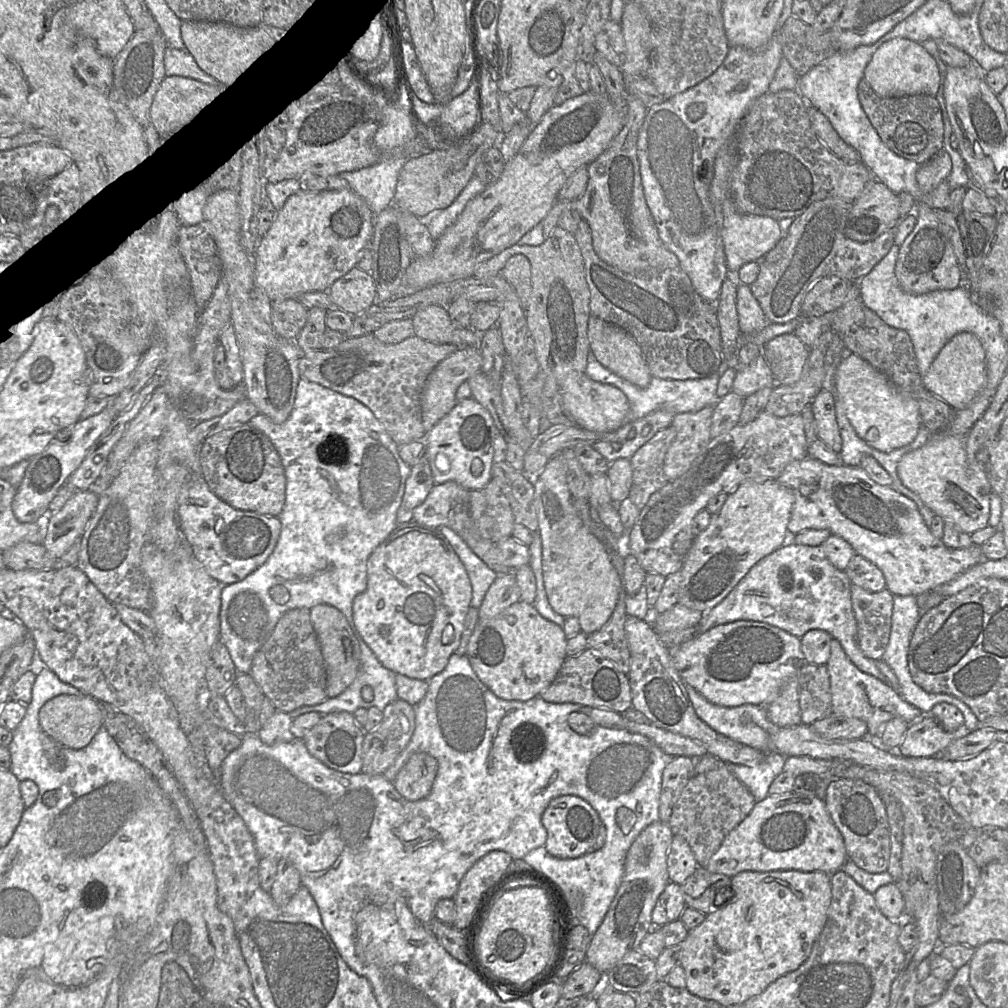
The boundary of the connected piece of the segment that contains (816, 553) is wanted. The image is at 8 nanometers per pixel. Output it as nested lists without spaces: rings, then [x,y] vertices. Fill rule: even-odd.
[[[788,540],[756,563],[719,604],[704,614],[697,626],[697,634],[740,620],[767,623],[798,638],[814,629],[823,630],[839,641],[860,671],[887,683],[875,661],[866,657],[858,646],[850,586],[845,571],[829,562],[821,545],[799,545]]]

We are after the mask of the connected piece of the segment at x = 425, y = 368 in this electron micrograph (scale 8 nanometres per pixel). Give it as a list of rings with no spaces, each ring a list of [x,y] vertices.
[[[368,334],[347,338],[331,350],[302,354],[298,368],[301,378],[352,397],[368,407],[399,446],[424,441],[427,432],[422,422],[421,394],[426,379],[442,360],[458,349],[456,344],[438,344],[417,336],[388,345]]]

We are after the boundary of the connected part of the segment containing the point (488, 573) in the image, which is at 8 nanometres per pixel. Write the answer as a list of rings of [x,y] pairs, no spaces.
[[[440,527],[439,531],[464,565],[472,586],[471,607],[479,609],[486,593],[498,575],[451,528]]]

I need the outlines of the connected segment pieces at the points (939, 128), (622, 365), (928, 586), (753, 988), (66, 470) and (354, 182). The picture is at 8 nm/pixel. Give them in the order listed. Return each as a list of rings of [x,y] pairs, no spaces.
[[[864,78],[858,84],[858,99],[881,140],[895,154],[923,165],[944,146],[944,122],[939,102],[929,95],[880,97]]]
[[[590,313],[588,339],[590,350],[604,367],[640,388],[649,385],[653,376],[641,347],[629,333]]]
[[[806,456],[802,460],[790,463],[776,480],[780,484],[790,488],[794,494],[795,500],[791,511],[790,521],[787,525],[787,530],[790,536],[796,535],[805,530],[814,529],[828,530],[831,534],[843,538],[852,546],[857,555],[864,557],[865,559],[876,565],[882,571],[886,580],[886,588],[890,591],[893,596],[919,596],[921,594],[933,590],[934,588],[942,584],[953,580],[970,567],[984,560],[991,560],[985,559],[984,554],[981,550],[981,546],[976,546],[974,544],[968,548],[948,548],[947,546],[945,546],[942,540],[932,535],[929,527],[925,524],[923,517],[920,514],[916,504],[912,500],[896,491],[893,487],[881,486],[877,484],[867,475],[864,469],[862,469],[860,466],[849,467],[842,463],[838,465],[826,465],[810,456]]]
[[[773,870],[768,872],[743,871],[731,878],[730,887],[732,890],[731,895],[730,895],[730,892],[725,893],[726,905],[723,908],[719,908],[719,906],[714,907],[710,913],[706,914],[704,921],[700,925],[688,931],[687,937],[681,942],[680,961],[679,961],[679,965],[684,969],[684,972],[686,975],[686,989],[691,994],[698,996],[699,998],[702,998],[705,1000],[712,1000],[723,1006],[742,1004],[747,1000],[749,1000],[750,998],[761,994],[771,983],[773,983],[776,979],[778,979],[782,975],[798,969],[809,958],[813,949],[813,945],[824,928],[824,925],[826,923],[827,916],[828,916],[828,909],[831,903],[831,897],[832,897],[830,875],[823,872],[803,872],[798,870]]]
[[[107,406],[100,413],[78,422],[60,439],[52,443],[40,454],[30,459],[21,484],[12,502],[12,510],[20,522],[31,523],[48,510],[49,504],[57,491],[66,484],[70,475],[79,467],[88,450],[104,433],[116,418],[112,406]]]
[[[388,156],[372,166],[339,176],[347,181],[349,187],[365,200],[374,216],[393,204],[398,176],[408,157]]]

